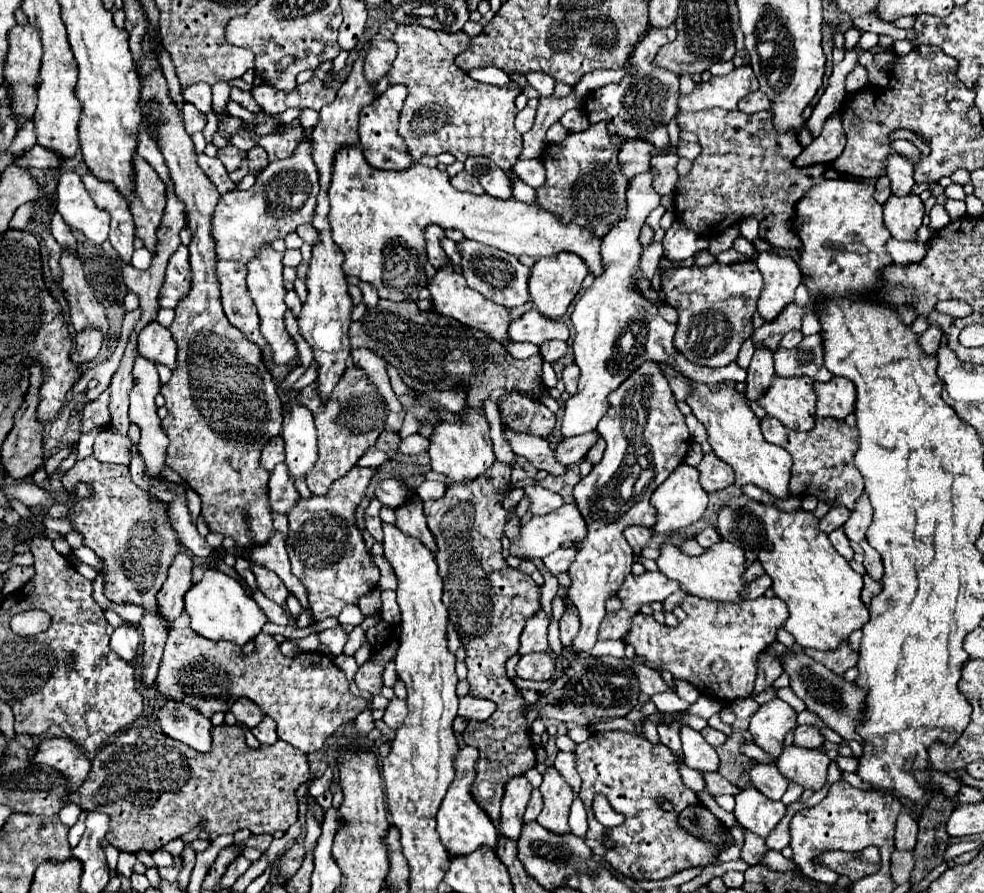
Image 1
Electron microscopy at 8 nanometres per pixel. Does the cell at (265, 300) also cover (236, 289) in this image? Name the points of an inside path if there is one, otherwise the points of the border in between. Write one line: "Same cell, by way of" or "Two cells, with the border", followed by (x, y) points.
Two cells, with the border (247, 265), (247, 289), (254, 301), (255, 309), (257, 309), (260, 332), (270, 347), (271, 363), (287, 371)

